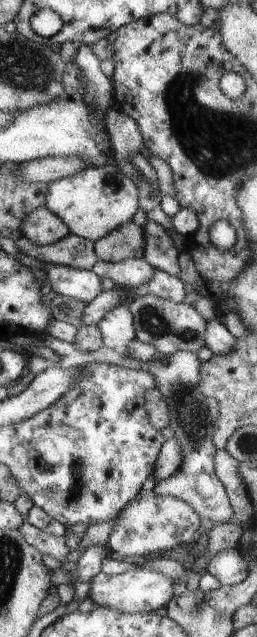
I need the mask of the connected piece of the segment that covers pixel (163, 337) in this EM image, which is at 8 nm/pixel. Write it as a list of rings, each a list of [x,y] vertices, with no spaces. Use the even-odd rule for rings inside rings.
[[[141,296],[131,302],[124,301],[134,318],[136,337],[145,344],[157,348],[163,356],[177,351],[199,352],[205,345],[207,321],[194,306],[163,300],[157,296]]]

